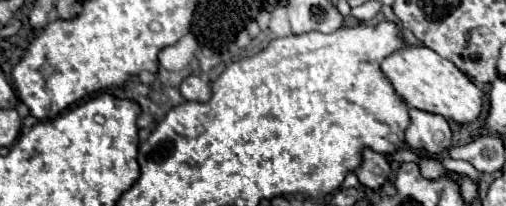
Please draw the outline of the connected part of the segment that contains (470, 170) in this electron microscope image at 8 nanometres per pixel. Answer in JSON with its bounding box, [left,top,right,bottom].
[440,158,481,186]

